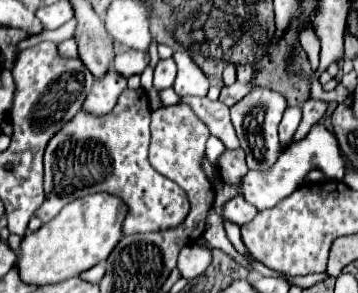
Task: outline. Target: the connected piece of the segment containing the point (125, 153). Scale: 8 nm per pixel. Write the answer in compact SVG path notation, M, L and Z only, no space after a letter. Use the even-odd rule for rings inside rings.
M127 87L113 111L105 117L93 117L85 113L85 109L79 109L77 115L51 137L45 149L45 201L35 215L47 223L73 199L109 193L127 205L123 235L177 227L189 213L189 201L179 185L157 173L147 161L149 117L149 99L141 87Z

